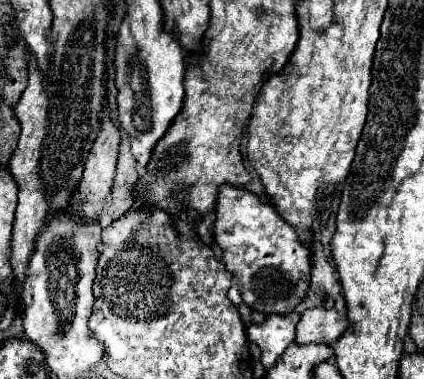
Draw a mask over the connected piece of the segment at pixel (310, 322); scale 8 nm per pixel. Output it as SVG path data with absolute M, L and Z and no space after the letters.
M335 308L305 310L297 322L295 344L331 344L347 330L347 318Z

